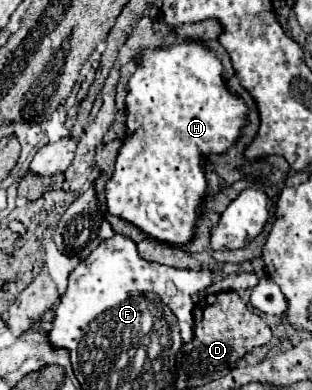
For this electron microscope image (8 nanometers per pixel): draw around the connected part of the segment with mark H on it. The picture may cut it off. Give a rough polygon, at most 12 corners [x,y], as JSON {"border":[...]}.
{"border":[[200,39],[144,47],[110,215],[194,239],[206,157],[248,125]]}

